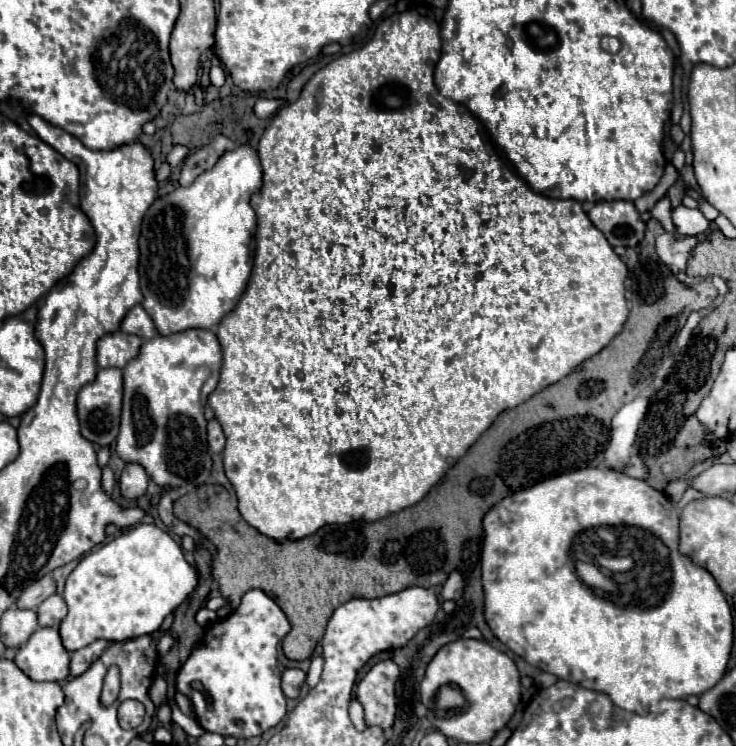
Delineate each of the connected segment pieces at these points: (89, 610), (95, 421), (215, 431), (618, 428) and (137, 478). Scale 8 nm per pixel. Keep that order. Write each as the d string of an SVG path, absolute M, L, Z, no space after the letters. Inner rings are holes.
M138 524L126 534L86 554L66 578L68 616L60 624L62 644L74 652L98 638L128 640L152 634L198 584L198 570L186 562L174 538L154 524Z
M100 368L96 374L96 380L92 384L86 384L76 398L78 406L78 418L82 436L90 440L96 446L112 444L118 436L120 428L120 410L122 410L122 370L120 368Z
M216 420L208 422L208 446L212 452L222 452L224 450L224 432L222 426Z
M638 396L624 404L612 418L612 440L606 450L606 466L622 468L630 458L630 448L636 440L638 426L646 414L650 396Z
M128 462L120 476L122 494L128 498L140 498L146 492L146 486L148 486L146 470L136 462Z

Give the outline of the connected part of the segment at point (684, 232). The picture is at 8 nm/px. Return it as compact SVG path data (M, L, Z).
M676 206L672 210L672 222L676 226L676 232L680 226L680 236L700 236L710 226L710 222L702 216L700 210L692 210L686 206Z

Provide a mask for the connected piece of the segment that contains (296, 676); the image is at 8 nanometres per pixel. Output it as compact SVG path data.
M300 668L284 670L284 674L282 674L282 692L288 698L298 698L304 680L306 680L306 672L302 672Z

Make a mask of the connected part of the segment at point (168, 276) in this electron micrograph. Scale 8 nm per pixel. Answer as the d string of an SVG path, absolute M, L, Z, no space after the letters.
M240 144L234 150L228 150L222 154L222 158L216 162L216 166L204 174L200 174L190 186L180 186L174 192L166 194L166 196L158 196L154 200L154 204L148 208L148 212L144 214L142 220L142 230L140 230L140 288L144 294L144 302L142 306L146 306L146 312L150 314L150 318L154 318L154 324L158 328L160 334L166 334L166 330L186 330L186 326L202 326L202 328L214 328L224 316L226 310L230 310L230 306L234 306L234 302L238 302L238 298L242 296L242 290L246 288L246 282L250 278L250 270L252 270L252 262L254 262L254 232L256 232L256 214L250 206L250 198L252 194L260 192L262 188L262 166L258 160L258 152L248 146L248 144Z

